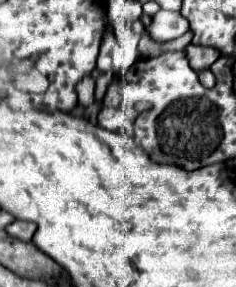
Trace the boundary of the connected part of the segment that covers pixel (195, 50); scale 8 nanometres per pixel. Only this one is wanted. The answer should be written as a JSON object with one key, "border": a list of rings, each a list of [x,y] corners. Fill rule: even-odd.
{"border":[[[192,43],[184,51],[186,51],[186,57],[188,57],[188,61],[196,73],[210,69],[210,65],[220,57],[220,53],[216,49],[200,47],[200,45],[192,45]]]}

